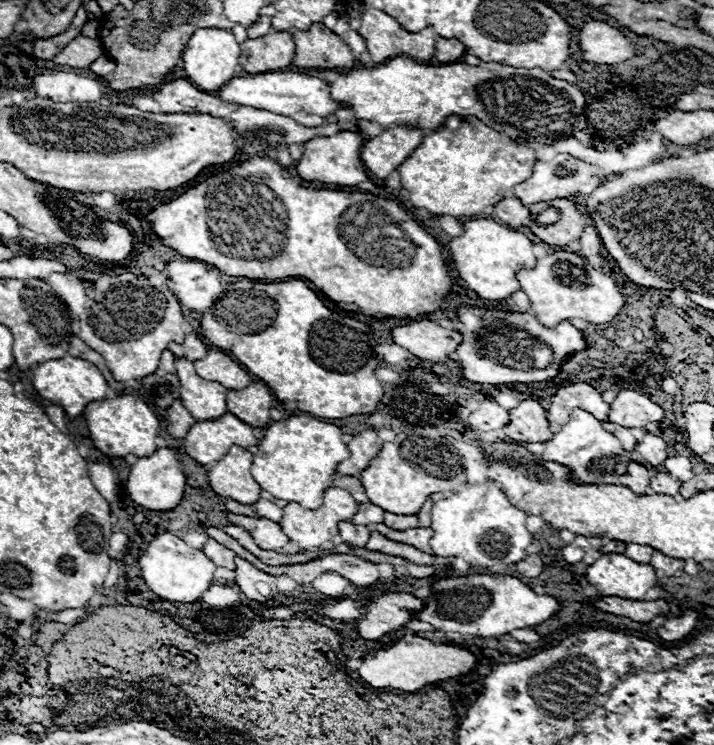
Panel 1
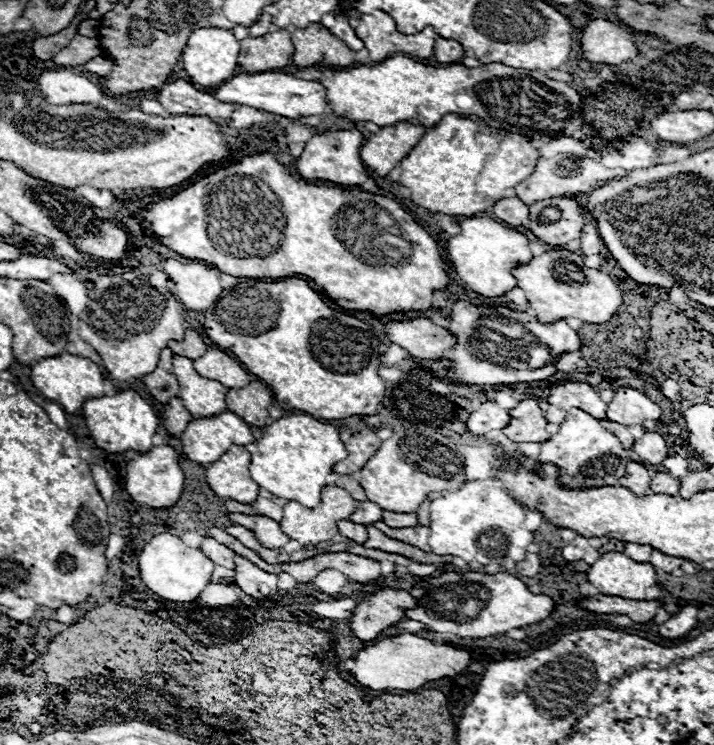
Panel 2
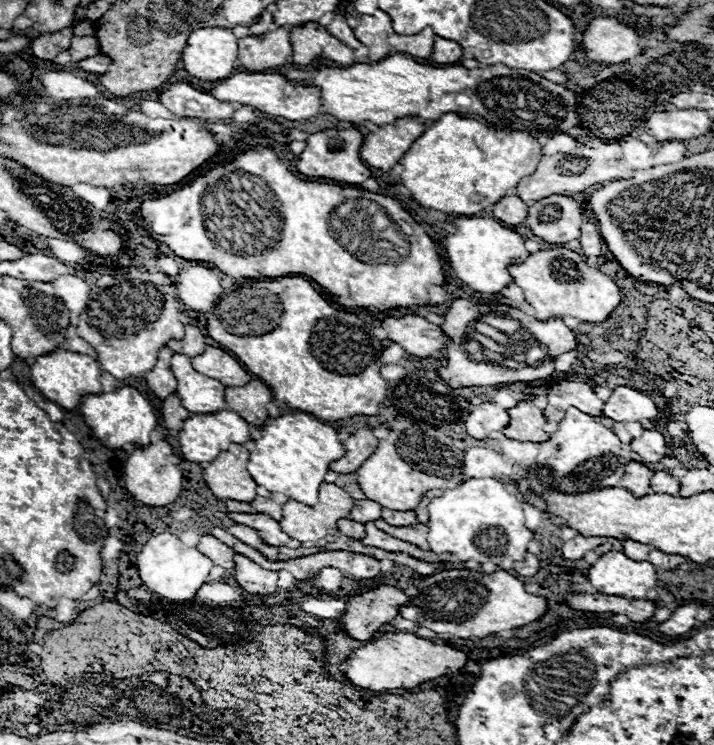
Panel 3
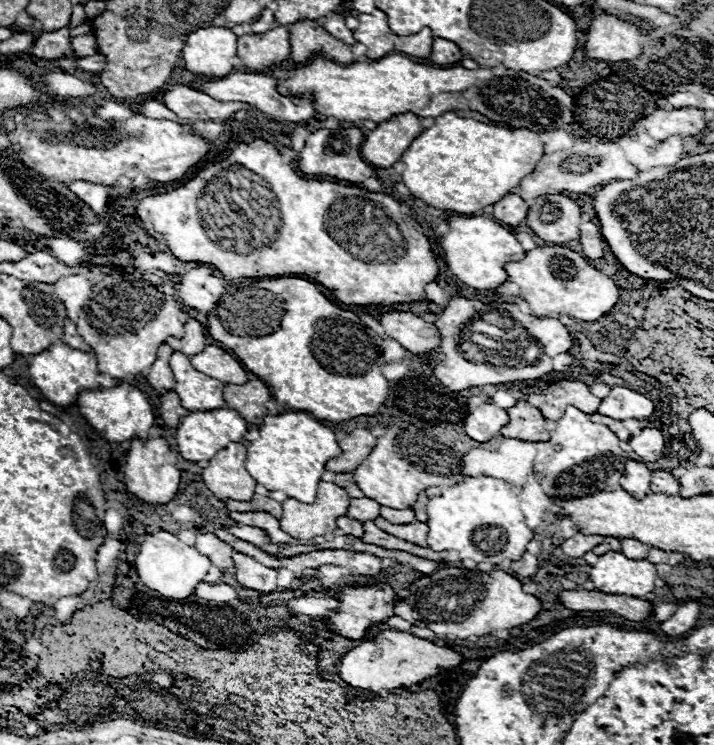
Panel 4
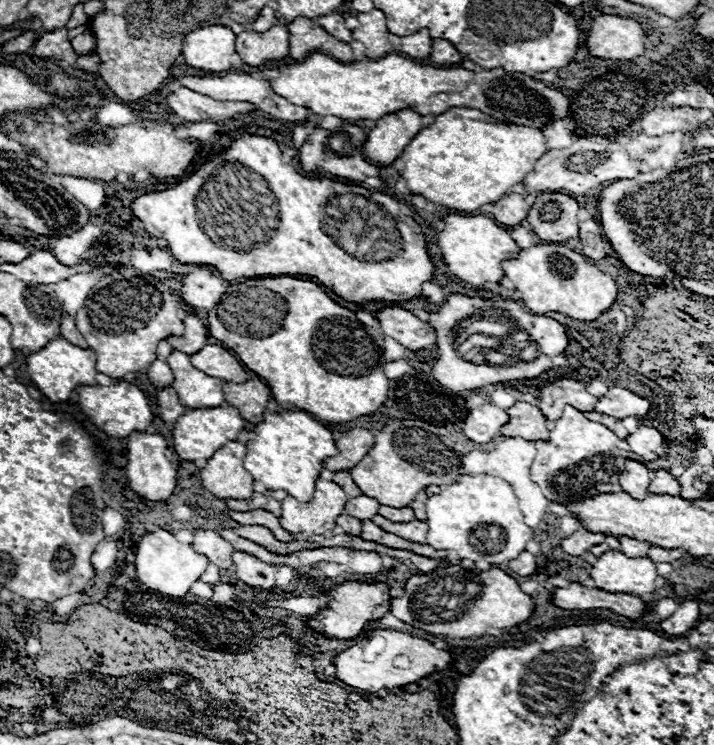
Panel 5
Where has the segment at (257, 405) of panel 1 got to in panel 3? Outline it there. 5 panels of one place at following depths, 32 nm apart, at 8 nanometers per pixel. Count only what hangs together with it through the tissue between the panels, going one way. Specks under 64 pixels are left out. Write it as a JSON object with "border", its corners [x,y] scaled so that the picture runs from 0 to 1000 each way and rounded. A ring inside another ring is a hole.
{"border":[[[353,510],[342,518],[317,518],[317,542],[322,550],[333,553],[347,569],[364,572],[375,561],[373,542],[381,537],[381,526],[364,510]]]}

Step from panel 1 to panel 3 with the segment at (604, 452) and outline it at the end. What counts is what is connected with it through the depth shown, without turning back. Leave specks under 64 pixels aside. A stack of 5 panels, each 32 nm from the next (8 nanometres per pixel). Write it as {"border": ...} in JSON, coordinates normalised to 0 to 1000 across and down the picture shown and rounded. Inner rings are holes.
{"border":[[[796,548],[770,591],[754,596],[751,626],[773,631],[773,655],[801,663],[866,652],[868,642],[874,639],[874,623],[885,615],[891,615],[891,609],[882,604],[882,599],[871,596],[860,580],[832,566],[829,558],[812,553],[810,548]],[[801,647],[810,647],[804,658],[798,658]]]}

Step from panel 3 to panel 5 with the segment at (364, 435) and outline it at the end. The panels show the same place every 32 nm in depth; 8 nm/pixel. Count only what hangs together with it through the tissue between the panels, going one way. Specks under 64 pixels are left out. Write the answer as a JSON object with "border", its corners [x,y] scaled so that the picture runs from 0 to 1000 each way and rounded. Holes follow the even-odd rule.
{"border":[[[493,574],[482,580],[479,588],[471,591],[471,601],[476,604],[476,612],[462,612],[459,617],[454,617],[454,628],[462,634],[490,631],[515,609],[521,596],[524,596],[524,585],[513,574]]]}

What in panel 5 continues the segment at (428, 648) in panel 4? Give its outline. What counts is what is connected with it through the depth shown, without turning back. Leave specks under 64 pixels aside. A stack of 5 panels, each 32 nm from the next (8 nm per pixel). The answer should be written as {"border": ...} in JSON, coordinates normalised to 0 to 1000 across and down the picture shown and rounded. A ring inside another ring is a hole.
{"border":[[[518,843],[507,848],[504,859],[496,867],[468,881],[468,907],[493,923],[527,929],[532,923],[555,923],[577,918],[588,910],[602,907],[611,899],[622,899],[627,891],[633,891],[630,875],[613,872],[605,862],[594,856],[574,854],[557,846]]]}

